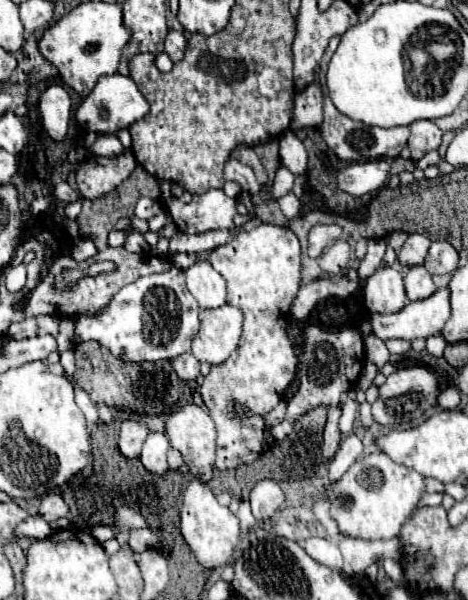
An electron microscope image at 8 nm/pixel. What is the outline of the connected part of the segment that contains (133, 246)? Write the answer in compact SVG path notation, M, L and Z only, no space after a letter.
M131 233L131 235L127 235L123 247L125 247L127 251L133 251L133 253L147 253L147 251L149 251L149 245L147 245L147 241L143 239L141 233Z

